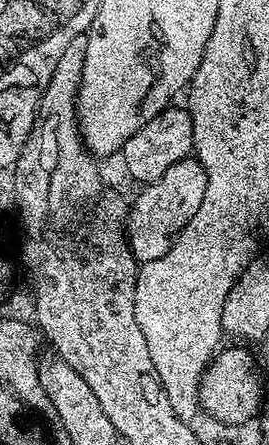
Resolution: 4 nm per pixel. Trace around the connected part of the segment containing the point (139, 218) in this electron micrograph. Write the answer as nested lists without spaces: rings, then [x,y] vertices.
[[[196,158],[180,160],[175,162],[175,166],[168,168],[160,178],[155,178],[155,182],[144,185],[140,191],[141,193],[129,204],[125,234],[129,238],[129,249],[133,252],[133,257],[136,258],[138,265],[143,265],[147,262],[155,262],[155,258],[163,258],[163,254],[171,250],[173,239],[181,233],[183,226],[187,226],[187,222],[195,218],[195,210],[199,210],[199,205],[203,203],[203,194],[207,194],[207,174]]]

